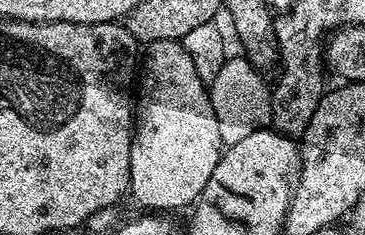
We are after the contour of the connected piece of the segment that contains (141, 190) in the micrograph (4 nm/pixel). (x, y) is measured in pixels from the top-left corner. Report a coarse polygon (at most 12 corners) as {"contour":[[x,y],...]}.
{"contour":[[182,41],[148,45],[130,199],[190,209],[225,147]]}

